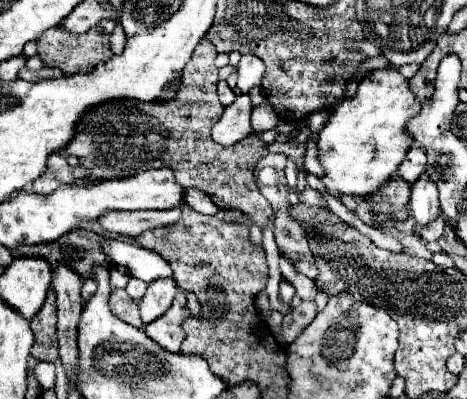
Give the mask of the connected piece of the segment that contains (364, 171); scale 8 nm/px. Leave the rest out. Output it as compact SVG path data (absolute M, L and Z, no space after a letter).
M386 65L384 69L370 71L358 83L356 97L342 101L318 133L318 159L326 169L322 183L328 193L336 199L340 195L366 197L374 189L380 189L414 145L404 127L416 113L420 113L420 103L410 91L408 79L404 79L396 67Z

